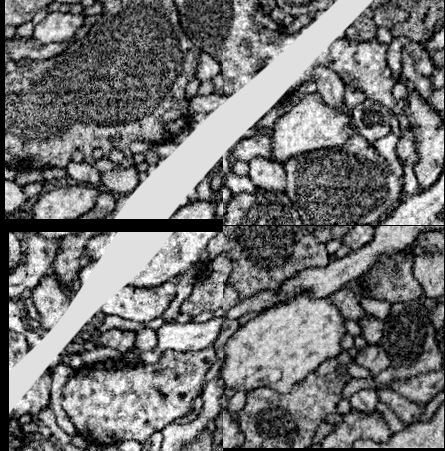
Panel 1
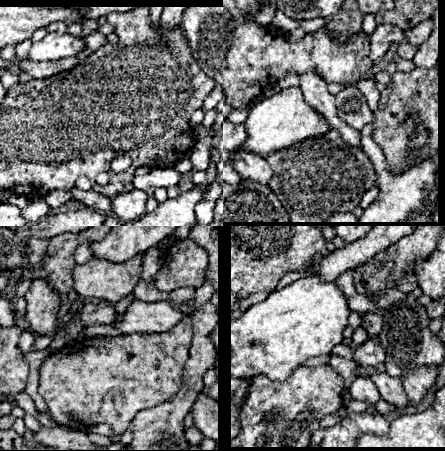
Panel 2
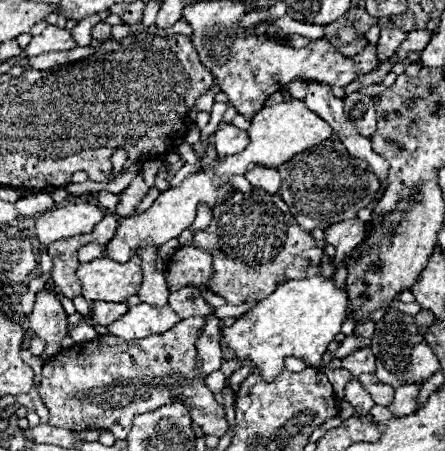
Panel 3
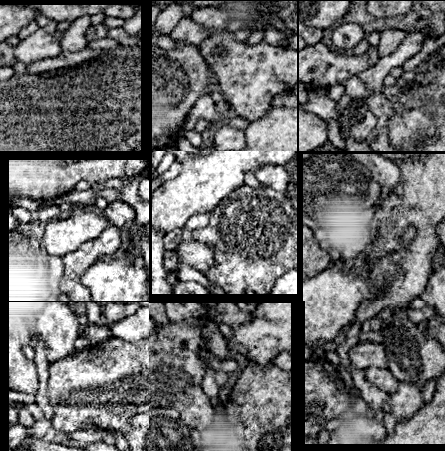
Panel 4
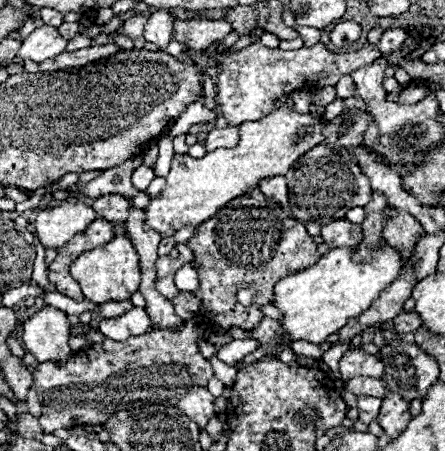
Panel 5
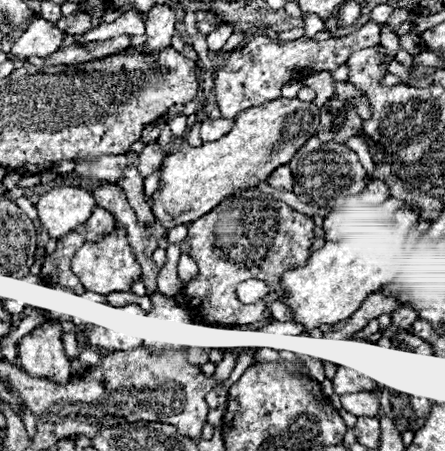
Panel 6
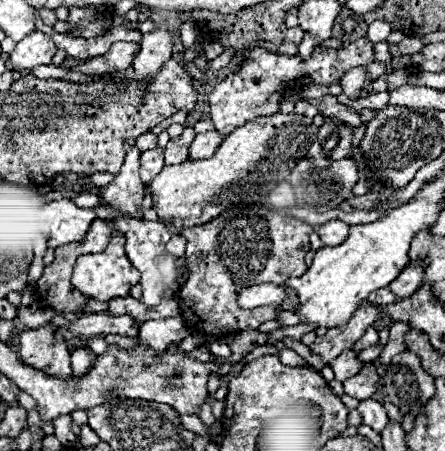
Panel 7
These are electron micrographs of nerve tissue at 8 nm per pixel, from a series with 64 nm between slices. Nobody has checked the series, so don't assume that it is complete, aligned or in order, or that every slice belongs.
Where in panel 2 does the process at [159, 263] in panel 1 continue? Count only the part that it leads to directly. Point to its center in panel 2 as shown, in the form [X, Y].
[142, 230]

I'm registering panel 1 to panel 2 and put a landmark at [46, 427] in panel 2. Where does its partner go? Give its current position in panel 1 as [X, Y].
[70, 445]

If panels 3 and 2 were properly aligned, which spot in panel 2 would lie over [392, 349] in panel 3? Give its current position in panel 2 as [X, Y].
[400, 345]

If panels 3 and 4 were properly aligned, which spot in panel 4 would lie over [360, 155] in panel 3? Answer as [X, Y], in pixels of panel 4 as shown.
[366, 158]

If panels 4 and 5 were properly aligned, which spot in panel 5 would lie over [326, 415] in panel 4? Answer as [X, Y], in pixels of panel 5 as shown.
[318, 423]

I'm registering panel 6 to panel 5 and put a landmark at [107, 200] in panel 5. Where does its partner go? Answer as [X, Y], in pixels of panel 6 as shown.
[109, 188]

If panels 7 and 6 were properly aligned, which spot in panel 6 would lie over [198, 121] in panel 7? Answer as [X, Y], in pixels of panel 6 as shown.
[200, 110]

